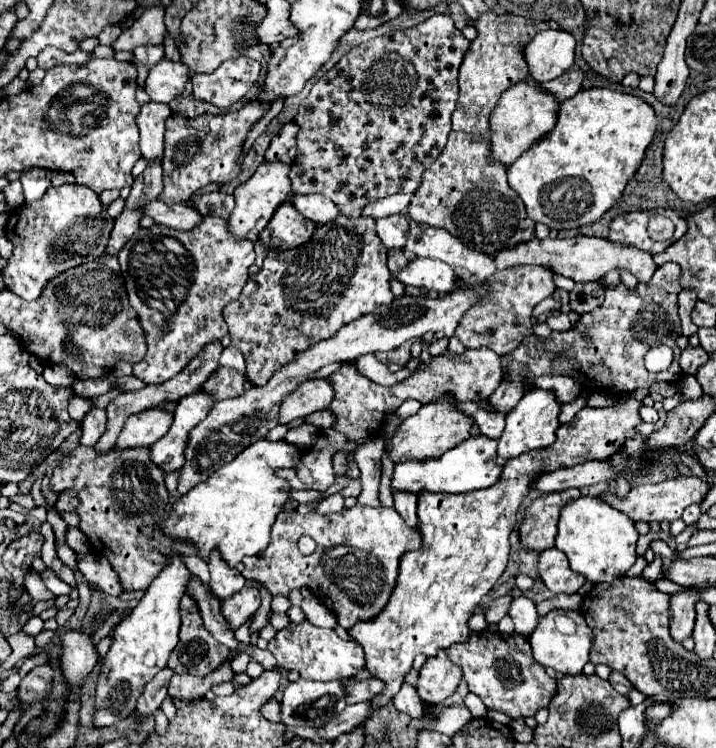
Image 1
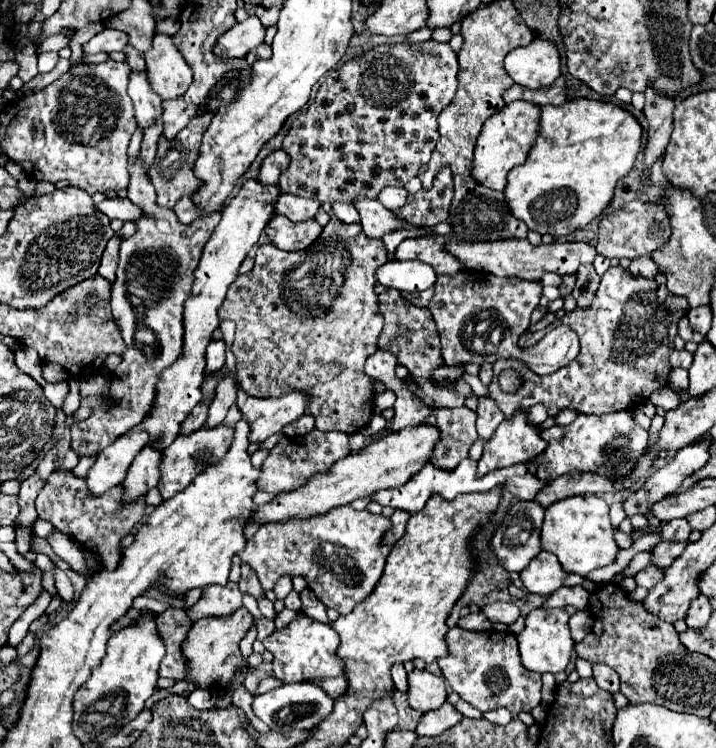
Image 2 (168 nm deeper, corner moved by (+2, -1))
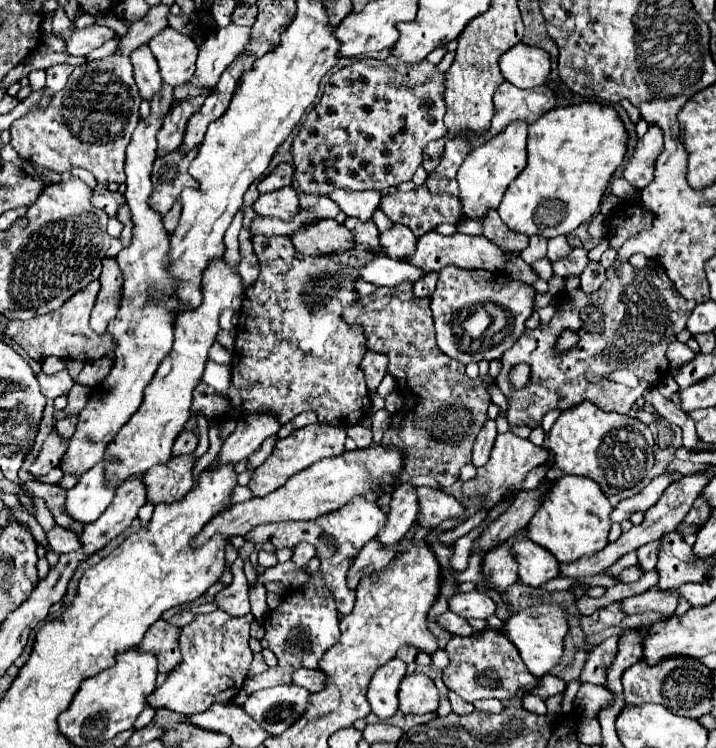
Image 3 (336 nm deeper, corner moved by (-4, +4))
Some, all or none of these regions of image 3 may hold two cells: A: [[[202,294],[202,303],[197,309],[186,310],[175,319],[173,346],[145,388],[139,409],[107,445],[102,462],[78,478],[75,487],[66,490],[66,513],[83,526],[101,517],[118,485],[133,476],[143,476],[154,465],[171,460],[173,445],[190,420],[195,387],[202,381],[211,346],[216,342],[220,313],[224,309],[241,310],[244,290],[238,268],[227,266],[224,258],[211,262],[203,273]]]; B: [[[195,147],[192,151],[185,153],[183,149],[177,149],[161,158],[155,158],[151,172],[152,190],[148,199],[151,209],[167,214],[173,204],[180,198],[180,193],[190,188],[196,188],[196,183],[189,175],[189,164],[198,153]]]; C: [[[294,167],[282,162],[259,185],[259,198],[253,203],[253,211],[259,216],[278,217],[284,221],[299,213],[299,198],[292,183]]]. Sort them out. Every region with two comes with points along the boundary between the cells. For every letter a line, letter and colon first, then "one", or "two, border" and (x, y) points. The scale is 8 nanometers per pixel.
A: two, border (103, 461), (104, 483), (116, 487)
B: one
C: two, border (290, 186), (283, 186), (261, 194)

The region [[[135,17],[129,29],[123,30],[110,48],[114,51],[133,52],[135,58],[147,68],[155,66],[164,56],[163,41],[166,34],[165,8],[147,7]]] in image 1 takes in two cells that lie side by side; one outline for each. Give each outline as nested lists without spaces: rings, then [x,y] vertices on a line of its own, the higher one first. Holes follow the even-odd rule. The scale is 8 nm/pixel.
[[[158,6],[147,7],[140,11],[141,17],[135,17],[129,29],[123,30],[110,48],[114,51],[132,52],[142,45],[163,44],[166,28],[164,24],[165,8]]]
[[[163,44],[160,45],[142,45],[134,49],[133,55],[147,68],[155,66],[164,56]]]

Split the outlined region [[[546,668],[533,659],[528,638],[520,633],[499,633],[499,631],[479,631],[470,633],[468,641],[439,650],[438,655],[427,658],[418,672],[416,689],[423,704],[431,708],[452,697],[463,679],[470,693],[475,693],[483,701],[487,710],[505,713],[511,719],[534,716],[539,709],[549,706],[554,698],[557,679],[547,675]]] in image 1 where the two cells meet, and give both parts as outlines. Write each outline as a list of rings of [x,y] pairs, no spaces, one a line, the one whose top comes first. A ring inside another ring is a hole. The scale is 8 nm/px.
[[[479,631],[470,633],[468,641],[458,643],[446,650],[448,661],[460,668],[462,679],[467,684],[470,693],[475,693],[483,701],[487,710],[499,711],[505,713],[511,719],[521,719],[522,717],[534,716],[539,709],[549,706],[549,702],[554,698],[556,691],[557,679],[552,679],[547,675],[546,668],[539,665],[533,659],[531,647],[528,645],[528,638],[523,637],[520,633],[499,633],[499,631]]]
[[[439,650],[436,657],[427,658],[421,667],[415,687],[423,704],[431,708],[452,697],[462,677],[460,668],[448,661],[446,650]]]

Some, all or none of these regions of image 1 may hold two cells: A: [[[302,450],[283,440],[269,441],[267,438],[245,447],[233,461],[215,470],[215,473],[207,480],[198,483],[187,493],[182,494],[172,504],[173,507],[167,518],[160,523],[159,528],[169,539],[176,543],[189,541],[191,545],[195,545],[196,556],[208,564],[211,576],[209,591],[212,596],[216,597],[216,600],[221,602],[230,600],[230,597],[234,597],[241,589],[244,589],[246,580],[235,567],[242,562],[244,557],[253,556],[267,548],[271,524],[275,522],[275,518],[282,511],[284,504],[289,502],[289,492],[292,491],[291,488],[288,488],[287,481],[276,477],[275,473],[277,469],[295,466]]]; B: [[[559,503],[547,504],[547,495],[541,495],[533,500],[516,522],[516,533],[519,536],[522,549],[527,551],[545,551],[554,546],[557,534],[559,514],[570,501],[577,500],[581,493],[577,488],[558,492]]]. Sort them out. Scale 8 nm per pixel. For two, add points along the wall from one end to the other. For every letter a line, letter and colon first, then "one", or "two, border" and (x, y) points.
A: two, border (208, 563), (207, 558), (209, 554), (212, 551), (216, 551), (224, 561), (234, 568)
B: one

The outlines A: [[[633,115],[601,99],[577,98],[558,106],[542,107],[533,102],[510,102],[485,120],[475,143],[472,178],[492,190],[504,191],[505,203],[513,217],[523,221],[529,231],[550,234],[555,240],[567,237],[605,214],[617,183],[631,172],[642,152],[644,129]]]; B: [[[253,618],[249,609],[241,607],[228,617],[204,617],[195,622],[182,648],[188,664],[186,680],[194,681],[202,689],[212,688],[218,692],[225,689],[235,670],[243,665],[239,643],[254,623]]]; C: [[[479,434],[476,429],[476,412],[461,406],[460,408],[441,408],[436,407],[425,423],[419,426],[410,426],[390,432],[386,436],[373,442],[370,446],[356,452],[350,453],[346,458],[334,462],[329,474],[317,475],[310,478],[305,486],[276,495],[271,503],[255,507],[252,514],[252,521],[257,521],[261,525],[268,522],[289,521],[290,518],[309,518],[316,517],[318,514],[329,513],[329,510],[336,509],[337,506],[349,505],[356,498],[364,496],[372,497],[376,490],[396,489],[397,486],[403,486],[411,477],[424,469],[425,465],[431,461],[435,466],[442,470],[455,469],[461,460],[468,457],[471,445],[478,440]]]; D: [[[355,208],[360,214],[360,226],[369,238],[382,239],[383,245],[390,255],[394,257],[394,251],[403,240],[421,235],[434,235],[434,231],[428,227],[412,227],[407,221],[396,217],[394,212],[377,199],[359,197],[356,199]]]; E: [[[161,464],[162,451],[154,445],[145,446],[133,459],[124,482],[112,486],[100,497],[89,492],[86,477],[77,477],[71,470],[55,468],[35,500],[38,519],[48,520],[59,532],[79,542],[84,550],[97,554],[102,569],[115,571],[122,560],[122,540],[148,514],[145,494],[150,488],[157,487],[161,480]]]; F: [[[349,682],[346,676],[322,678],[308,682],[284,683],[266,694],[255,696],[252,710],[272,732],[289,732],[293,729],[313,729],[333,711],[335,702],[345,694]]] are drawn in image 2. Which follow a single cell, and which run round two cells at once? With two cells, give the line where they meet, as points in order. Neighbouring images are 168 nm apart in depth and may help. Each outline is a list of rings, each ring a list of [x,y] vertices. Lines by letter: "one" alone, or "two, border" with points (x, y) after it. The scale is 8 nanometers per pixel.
A: two, border (541, 107), (540, 127), (536, 140), (524, 162), (517, 164), (506, 175), (504, 190)
B: one
C: two, border (425, 423), (436, 425), (440, 430), (440, 437), (434, 444), (430, 460)
D: two, border (411, 226), (390, 231), (381, 238)
E: two, border (122, 483), (125, 491), (122, 498), (125, 501), (131, 501), (141, 494), (144, 495)
F: two, border (311, 681), (316, 683), (335, 700)

